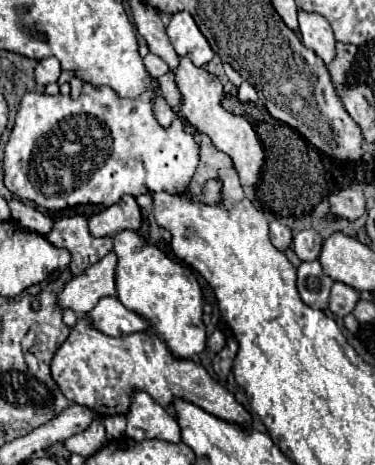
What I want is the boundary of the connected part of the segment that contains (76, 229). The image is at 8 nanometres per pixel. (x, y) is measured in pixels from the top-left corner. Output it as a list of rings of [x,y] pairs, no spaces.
[[[63,216],[55,220],[55,228],[51,234],[47,234],[47,240],[57,246],[71,252],[71,276],[83,274],[91,264],[99,262],[105,254],[113,250],[111,238],[93,238],[89,236],[87,220],[83,216]]]

